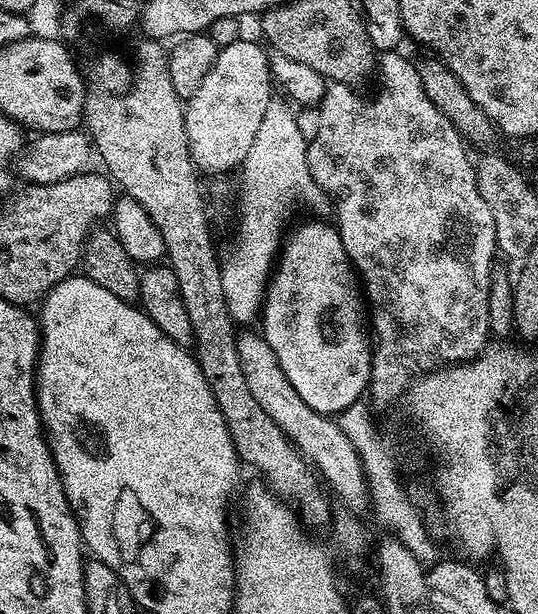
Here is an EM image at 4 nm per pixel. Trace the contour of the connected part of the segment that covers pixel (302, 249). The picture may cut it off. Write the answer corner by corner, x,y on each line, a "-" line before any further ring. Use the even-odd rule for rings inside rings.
303,223
282,240
267,285
267,296
263,298
261,334
269,349
277,353
277,361
281,361
285,377
289,377
289,385
297,389
301,401
319,415
338,417
360,402
368,390
373,339
369,334
369,315
365,310
361,280
345,253
338,226
328,223

